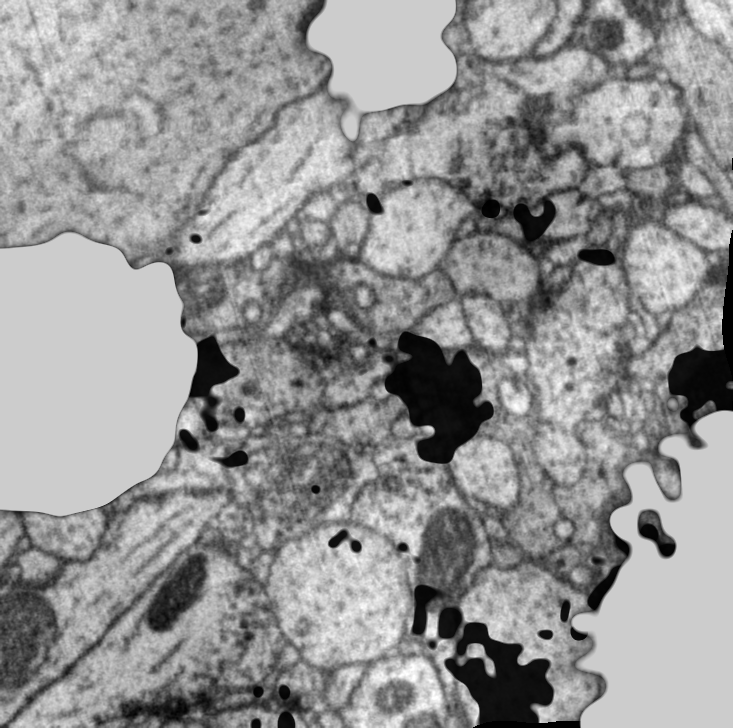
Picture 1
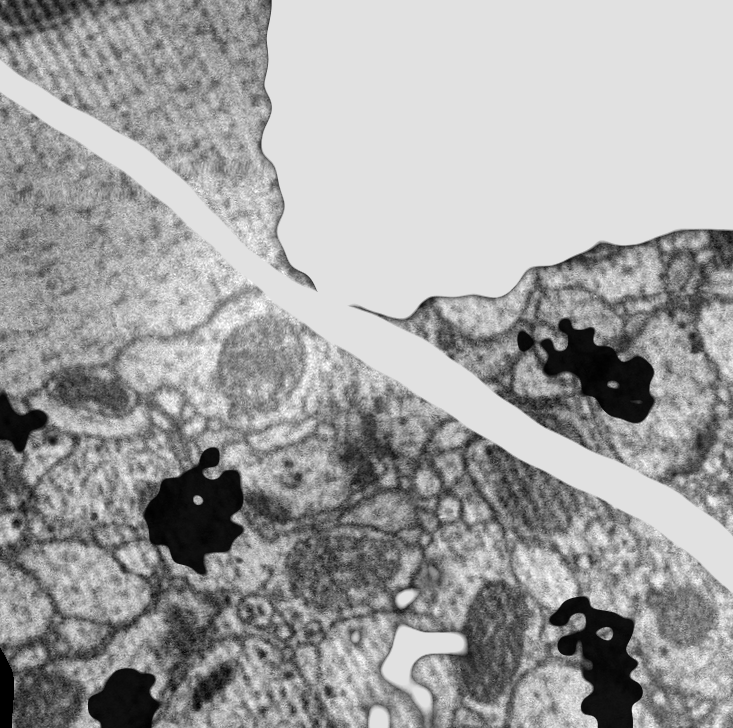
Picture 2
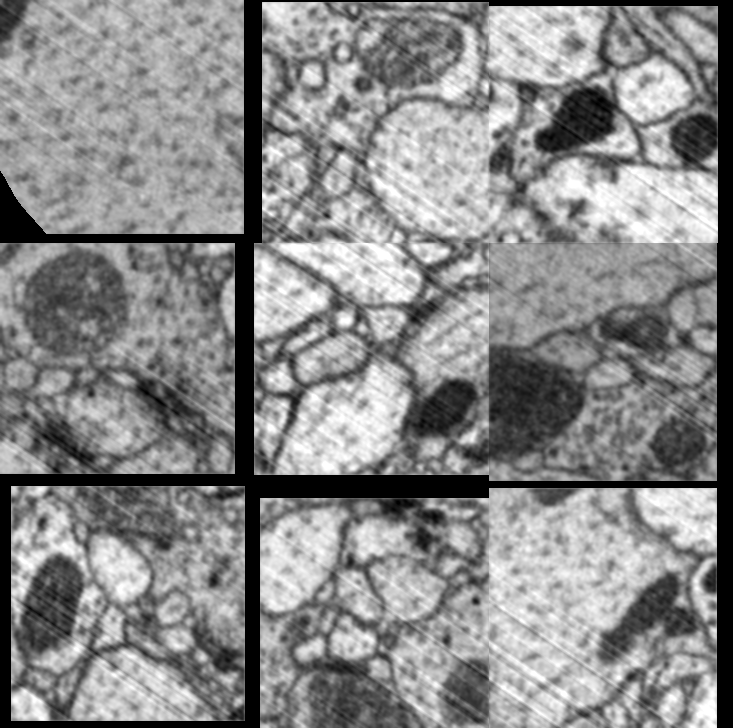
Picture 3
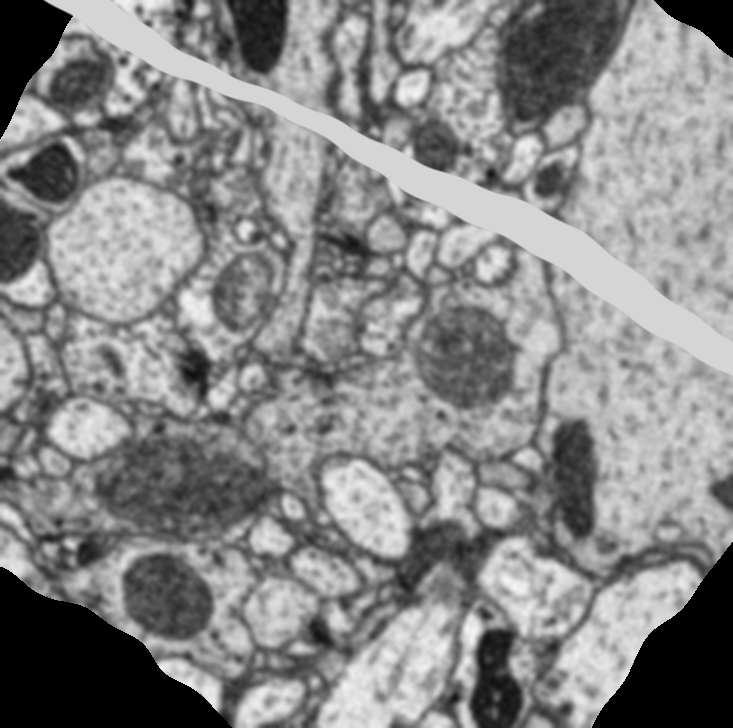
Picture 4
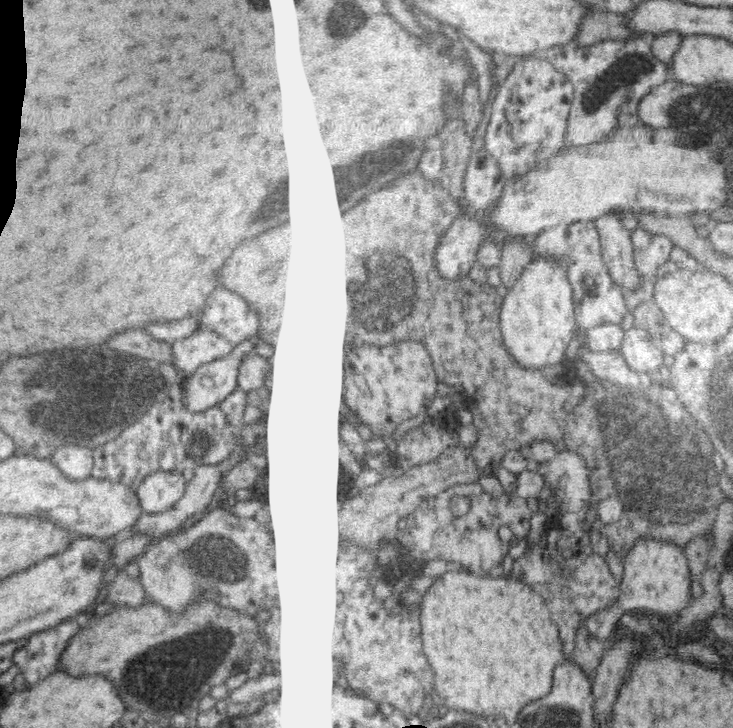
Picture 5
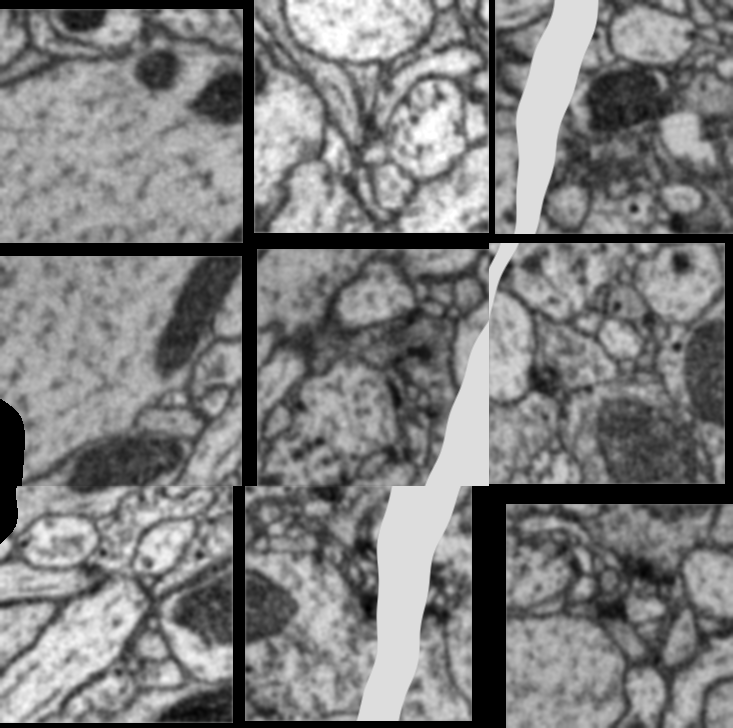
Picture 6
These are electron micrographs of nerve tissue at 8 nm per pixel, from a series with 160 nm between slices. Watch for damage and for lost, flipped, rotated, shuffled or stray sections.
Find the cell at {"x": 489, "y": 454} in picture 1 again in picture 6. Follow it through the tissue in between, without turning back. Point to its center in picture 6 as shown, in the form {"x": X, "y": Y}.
{"x": 716, "y": 584}

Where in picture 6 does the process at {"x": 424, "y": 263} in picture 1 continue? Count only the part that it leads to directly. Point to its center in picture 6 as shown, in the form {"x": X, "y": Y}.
{"x": 498, "y": 338}

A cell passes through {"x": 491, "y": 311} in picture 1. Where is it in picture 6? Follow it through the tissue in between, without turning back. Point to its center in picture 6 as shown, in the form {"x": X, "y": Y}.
{"x": 567, "y": 204}

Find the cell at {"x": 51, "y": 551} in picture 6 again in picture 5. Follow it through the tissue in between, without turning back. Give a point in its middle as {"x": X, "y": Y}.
{"x": 77, "y": 462}

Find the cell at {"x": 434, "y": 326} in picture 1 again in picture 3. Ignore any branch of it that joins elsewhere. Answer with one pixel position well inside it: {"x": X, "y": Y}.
{"x": 348, "y": 641}

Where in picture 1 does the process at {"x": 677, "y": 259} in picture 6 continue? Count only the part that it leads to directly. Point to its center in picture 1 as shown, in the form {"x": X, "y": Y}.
{"x": 491, "y": 265}

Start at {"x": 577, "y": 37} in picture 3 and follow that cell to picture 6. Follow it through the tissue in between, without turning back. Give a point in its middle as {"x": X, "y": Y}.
{"x": 339, "y": 6}

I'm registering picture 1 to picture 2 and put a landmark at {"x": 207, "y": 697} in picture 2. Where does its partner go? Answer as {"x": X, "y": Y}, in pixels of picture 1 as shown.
{"x": 160, "y": 628}

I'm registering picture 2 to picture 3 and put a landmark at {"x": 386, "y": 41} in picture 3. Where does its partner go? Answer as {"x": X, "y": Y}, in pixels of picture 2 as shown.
{"x": 320, "y": 572}

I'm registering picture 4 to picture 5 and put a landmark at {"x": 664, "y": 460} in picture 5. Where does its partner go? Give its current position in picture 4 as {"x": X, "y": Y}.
{"x": 168, "y": 491}

